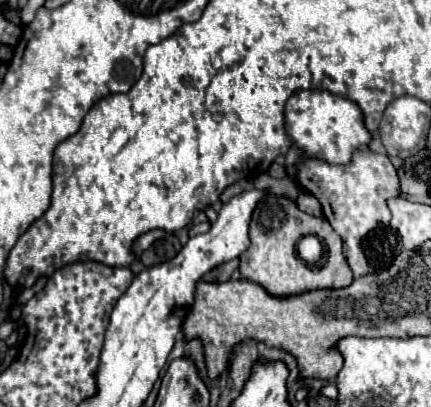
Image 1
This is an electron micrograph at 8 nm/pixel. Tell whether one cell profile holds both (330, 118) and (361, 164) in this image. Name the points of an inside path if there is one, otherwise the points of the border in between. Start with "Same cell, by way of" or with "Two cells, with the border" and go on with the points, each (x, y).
Two cells, with the border (304, 157), (320, 158), (323, 159), (323, 162), (343, 165), (350, 162), (350, 159), (353, 158), (353, 152), (359, 146), (368, 145)

